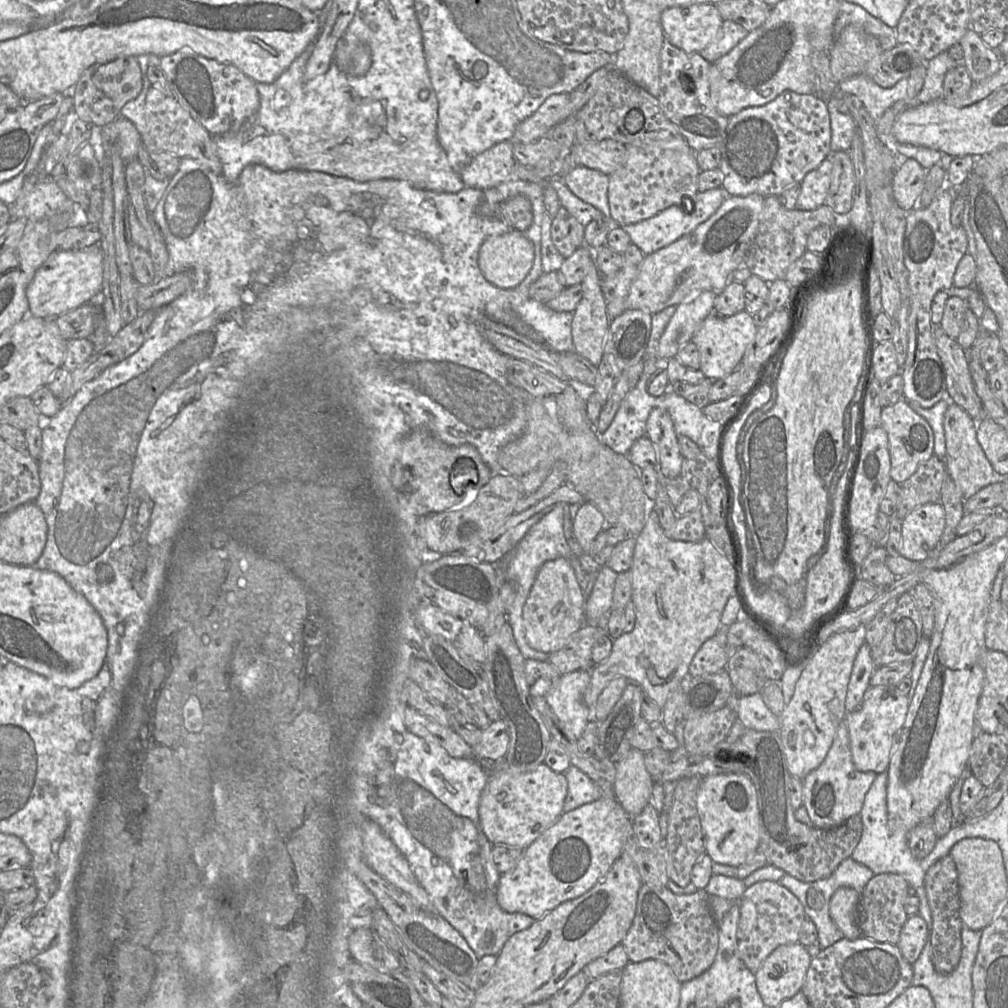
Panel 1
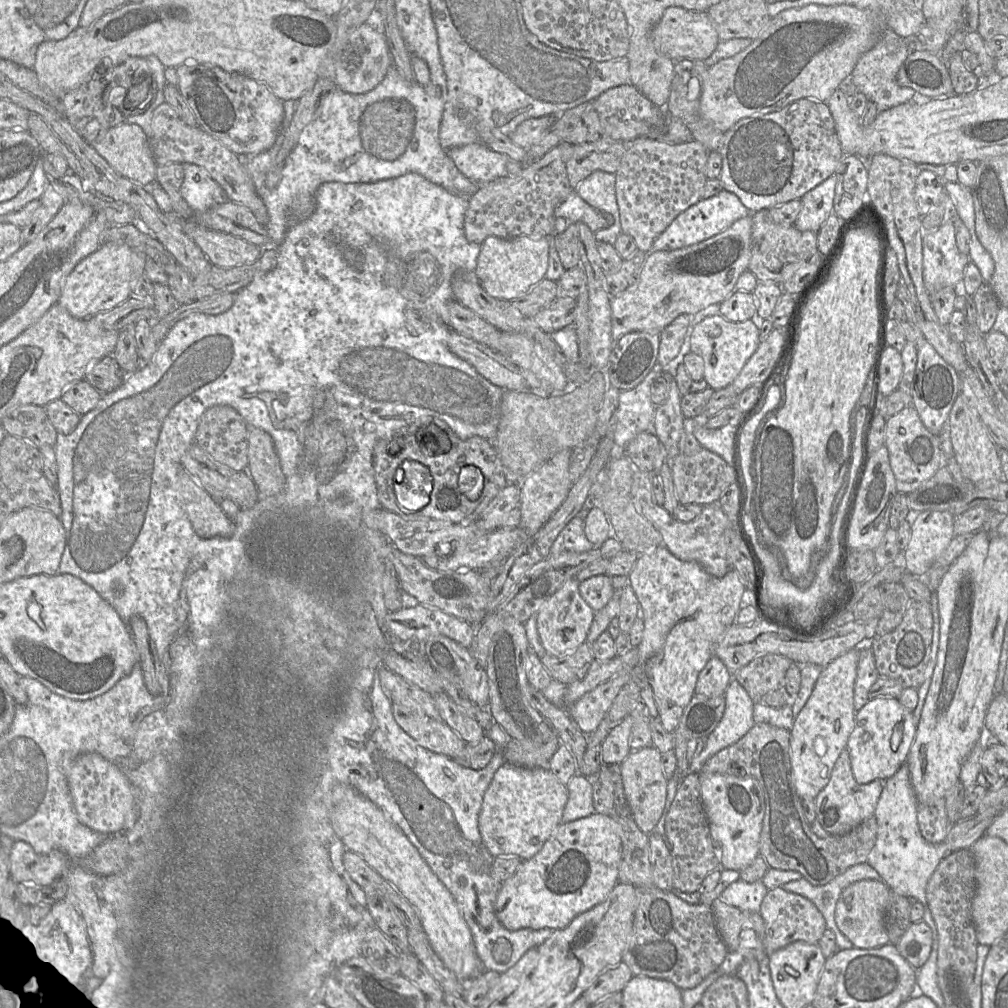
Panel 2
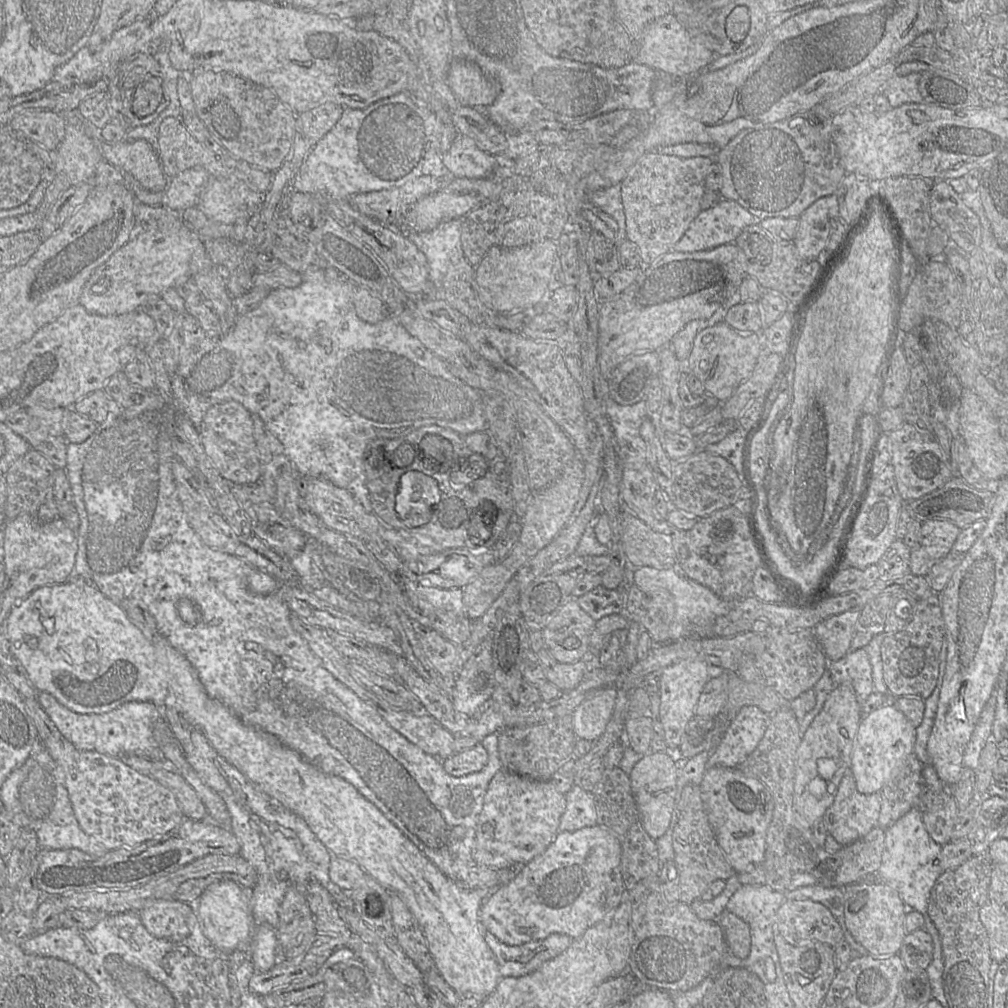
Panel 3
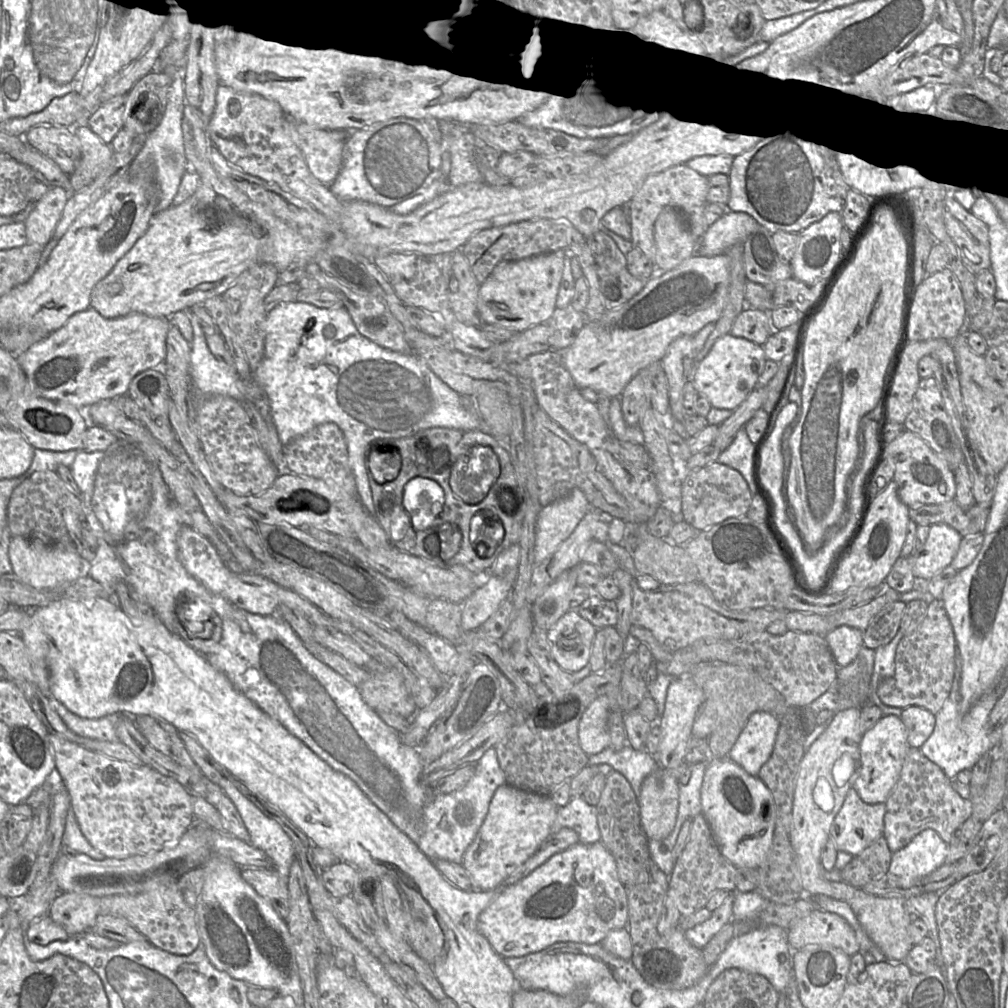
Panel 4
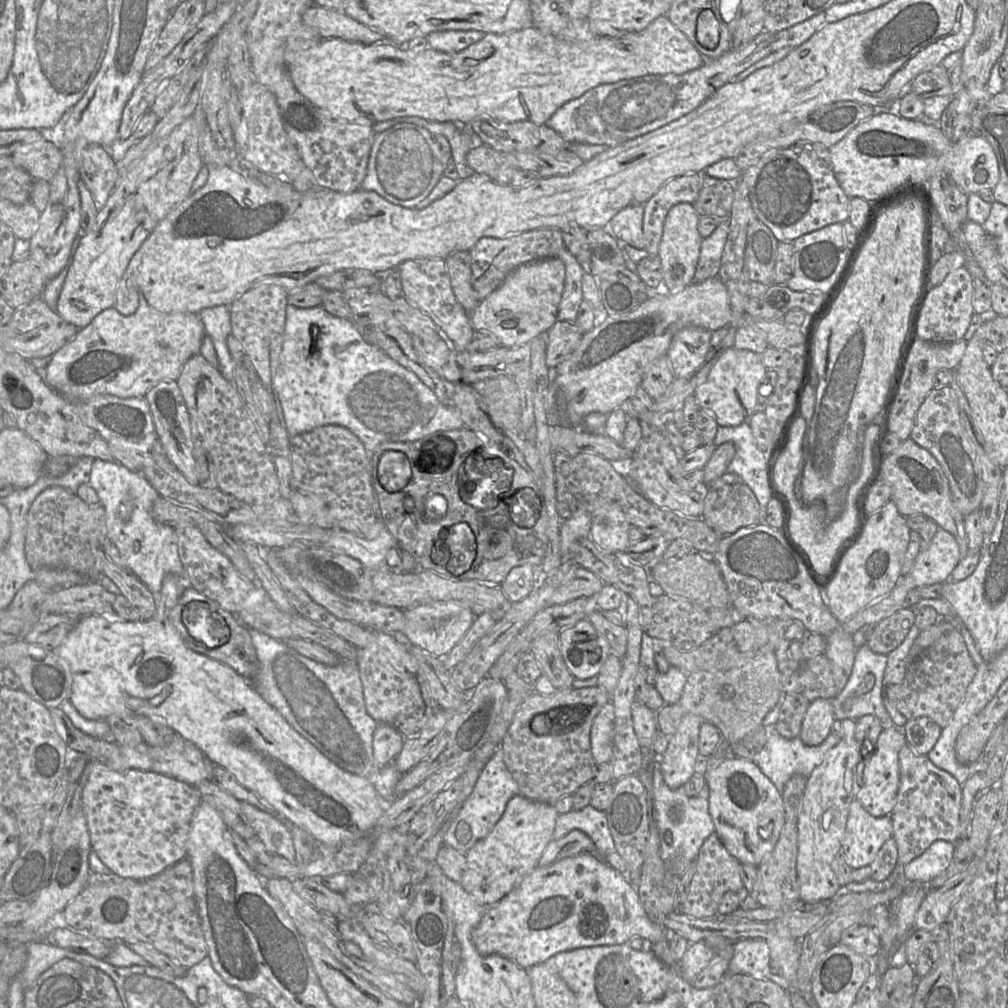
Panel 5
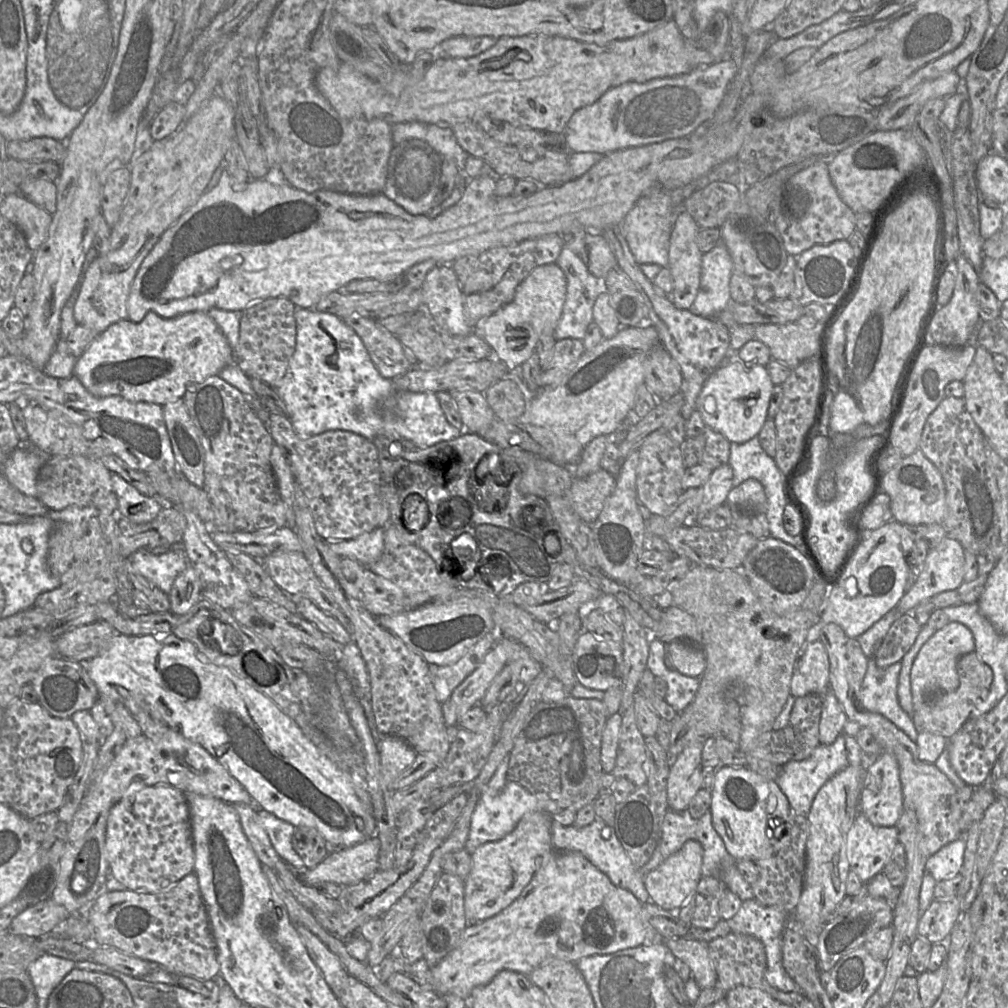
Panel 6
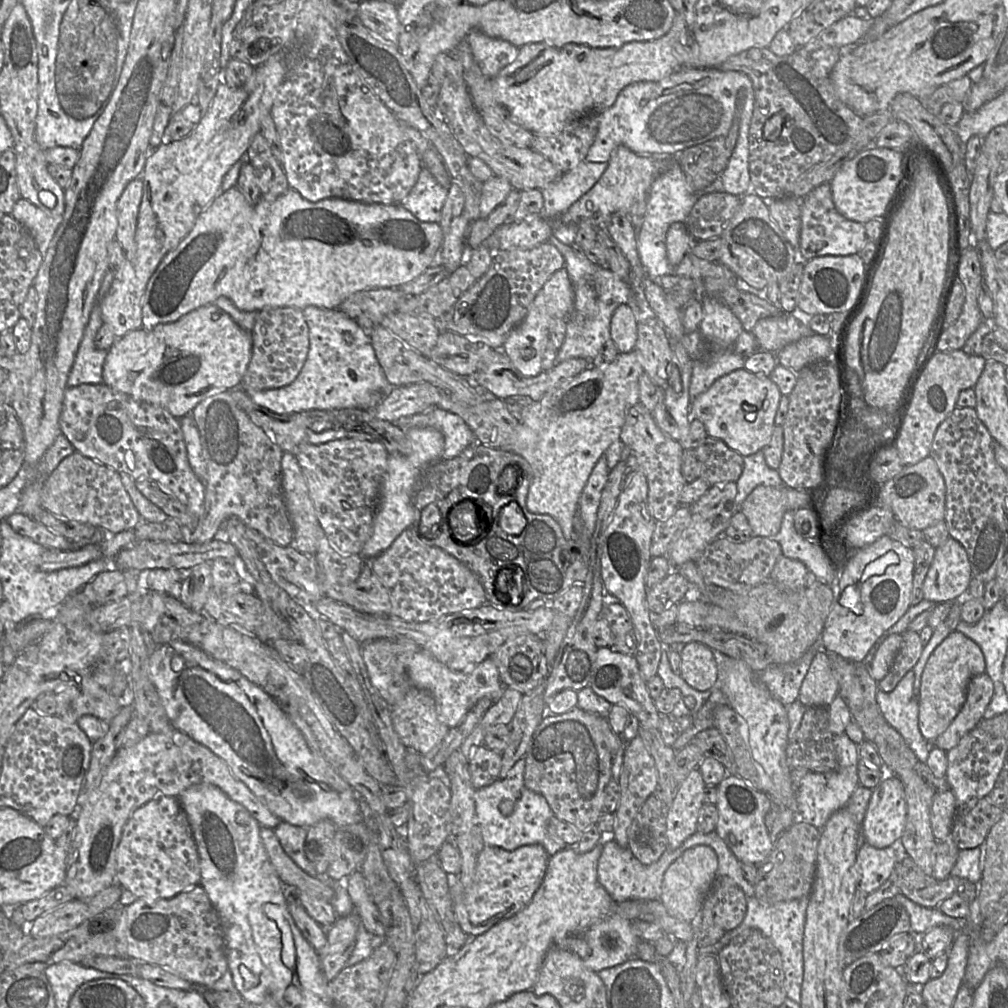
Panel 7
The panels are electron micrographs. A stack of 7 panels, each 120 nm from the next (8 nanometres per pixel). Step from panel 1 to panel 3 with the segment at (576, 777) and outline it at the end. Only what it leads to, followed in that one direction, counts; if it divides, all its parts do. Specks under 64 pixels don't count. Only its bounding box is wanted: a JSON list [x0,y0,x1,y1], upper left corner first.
[559,784,597,832]

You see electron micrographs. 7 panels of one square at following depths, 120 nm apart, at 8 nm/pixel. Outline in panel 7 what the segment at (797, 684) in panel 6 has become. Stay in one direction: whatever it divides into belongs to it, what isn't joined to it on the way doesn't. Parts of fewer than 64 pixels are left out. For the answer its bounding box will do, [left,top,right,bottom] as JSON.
[798,649,838,707]

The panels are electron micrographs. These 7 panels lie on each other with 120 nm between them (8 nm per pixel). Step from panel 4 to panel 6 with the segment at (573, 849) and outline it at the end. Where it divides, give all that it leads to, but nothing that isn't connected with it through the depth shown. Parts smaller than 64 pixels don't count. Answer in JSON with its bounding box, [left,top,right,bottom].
[415,851,717,1001]

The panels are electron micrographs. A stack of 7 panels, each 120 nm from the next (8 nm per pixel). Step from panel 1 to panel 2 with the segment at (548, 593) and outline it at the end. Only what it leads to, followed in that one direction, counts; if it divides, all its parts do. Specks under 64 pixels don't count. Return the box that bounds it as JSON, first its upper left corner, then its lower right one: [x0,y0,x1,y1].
[536,578,594,656]

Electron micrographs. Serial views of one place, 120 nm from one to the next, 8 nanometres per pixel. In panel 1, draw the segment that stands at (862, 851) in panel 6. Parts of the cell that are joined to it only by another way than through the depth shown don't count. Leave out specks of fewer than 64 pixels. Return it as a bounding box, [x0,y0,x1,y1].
[802,723,876,829]

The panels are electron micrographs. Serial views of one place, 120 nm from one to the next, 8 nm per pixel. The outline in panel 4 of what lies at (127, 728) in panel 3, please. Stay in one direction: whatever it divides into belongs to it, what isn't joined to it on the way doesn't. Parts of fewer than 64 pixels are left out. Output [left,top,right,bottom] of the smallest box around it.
[48,695,121,741]

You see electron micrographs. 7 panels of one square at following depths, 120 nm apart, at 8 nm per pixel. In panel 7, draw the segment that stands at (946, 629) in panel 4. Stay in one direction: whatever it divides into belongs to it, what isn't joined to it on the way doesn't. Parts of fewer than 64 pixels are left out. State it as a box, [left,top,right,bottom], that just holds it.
[933,672,994,752]

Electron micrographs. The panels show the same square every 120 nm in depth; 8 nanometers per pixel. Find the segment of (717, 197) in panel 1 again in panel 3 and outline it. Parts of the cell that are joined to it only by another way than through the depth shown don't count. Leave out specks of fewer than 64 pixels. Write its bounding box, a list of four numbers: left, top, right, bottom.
[673,198,760,252]

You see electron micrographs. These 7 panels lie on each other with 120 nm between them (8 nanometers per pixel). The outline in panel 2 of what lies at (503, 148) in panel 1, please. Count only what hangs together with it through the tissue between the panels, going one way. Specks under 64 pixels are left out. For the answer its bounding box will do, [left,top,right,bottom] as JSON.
[447,143,510,186]

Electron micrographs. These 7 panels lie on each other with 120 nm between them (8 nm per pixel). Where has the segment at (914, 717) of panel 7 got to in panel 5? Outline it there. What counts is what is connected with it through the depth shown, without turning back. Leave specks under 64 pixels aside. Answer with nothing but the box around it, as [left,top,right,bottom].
[831,643,892,725]

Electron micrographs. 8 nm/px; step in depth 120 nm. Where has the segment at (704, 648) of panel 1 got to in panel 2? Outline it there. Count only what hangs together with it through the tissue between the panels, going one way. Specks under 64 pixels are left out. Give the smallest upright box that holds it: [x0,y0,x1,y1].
[696,655,733,697]

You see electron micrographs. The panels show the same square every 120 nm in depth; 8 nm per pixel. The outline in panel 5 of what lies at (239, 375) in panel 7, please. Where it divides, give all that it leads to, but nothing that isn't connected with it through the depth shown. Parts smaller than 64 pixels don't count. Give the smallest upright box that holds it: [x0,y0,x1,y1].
[41,303,205,401]

